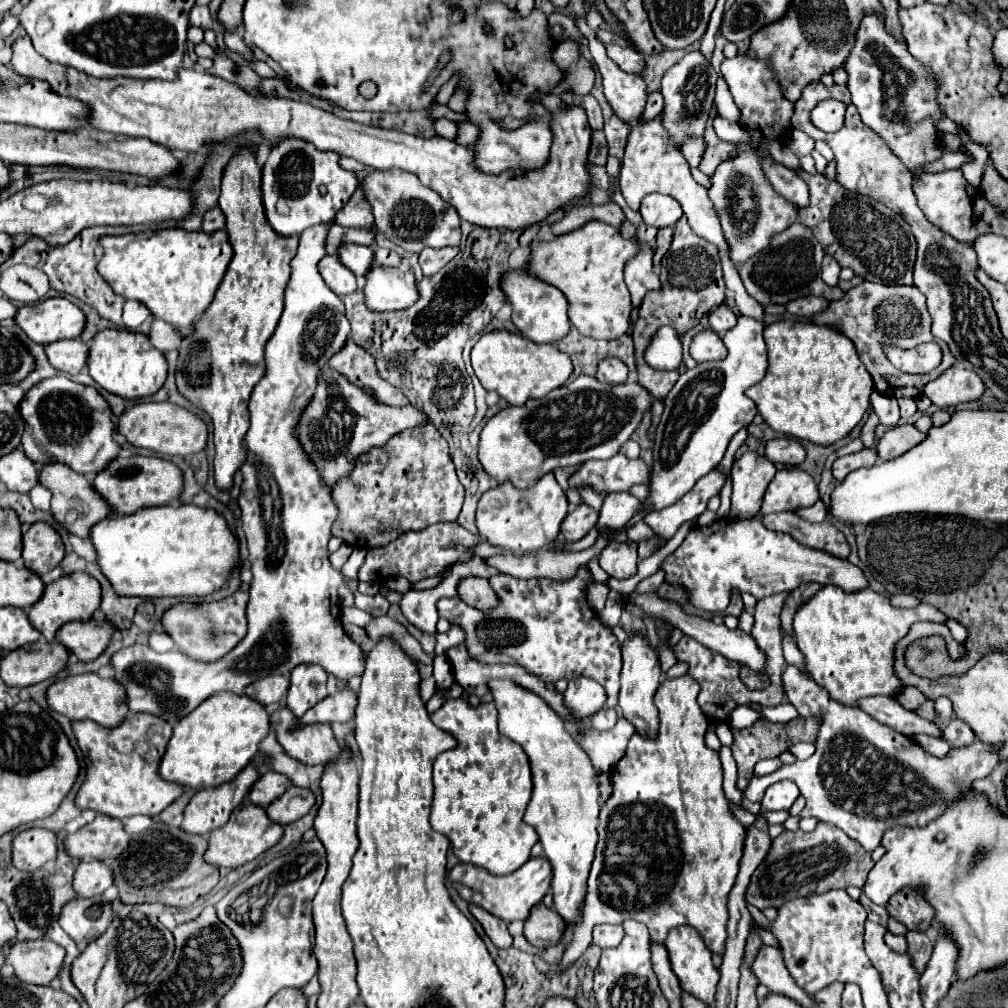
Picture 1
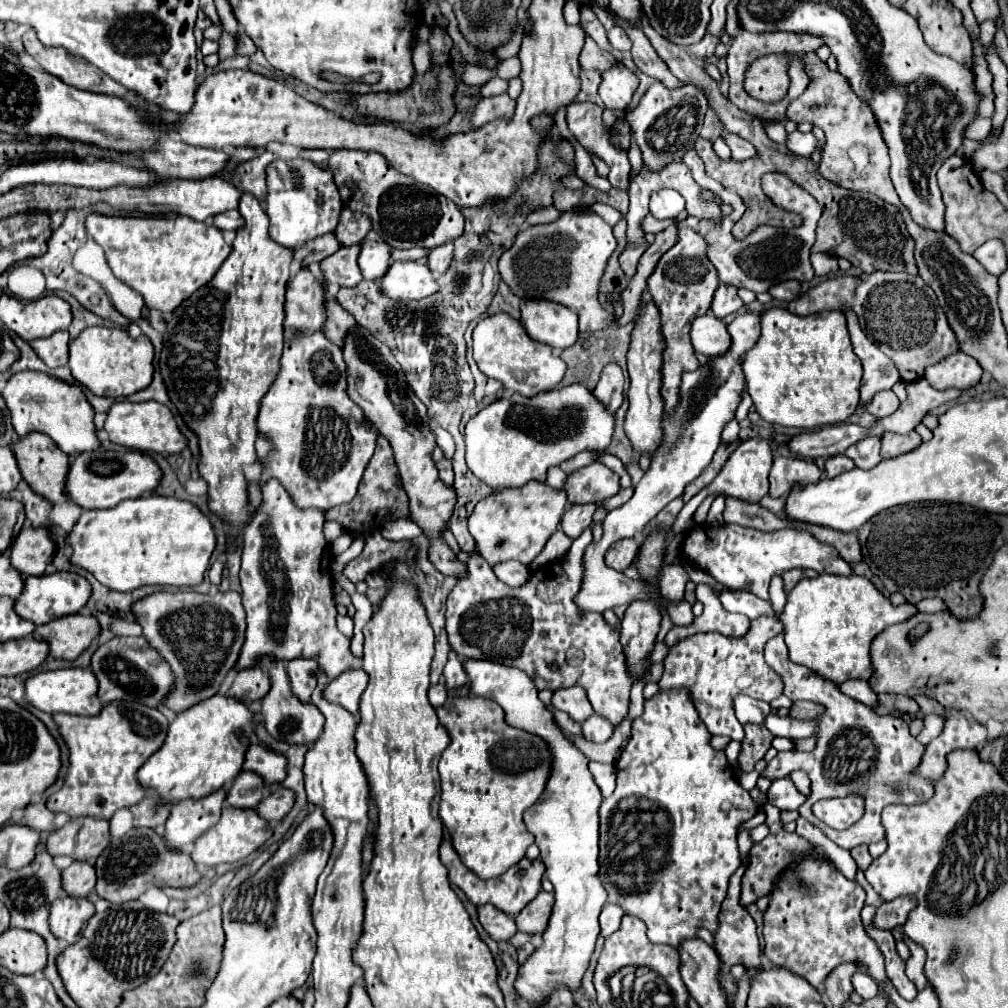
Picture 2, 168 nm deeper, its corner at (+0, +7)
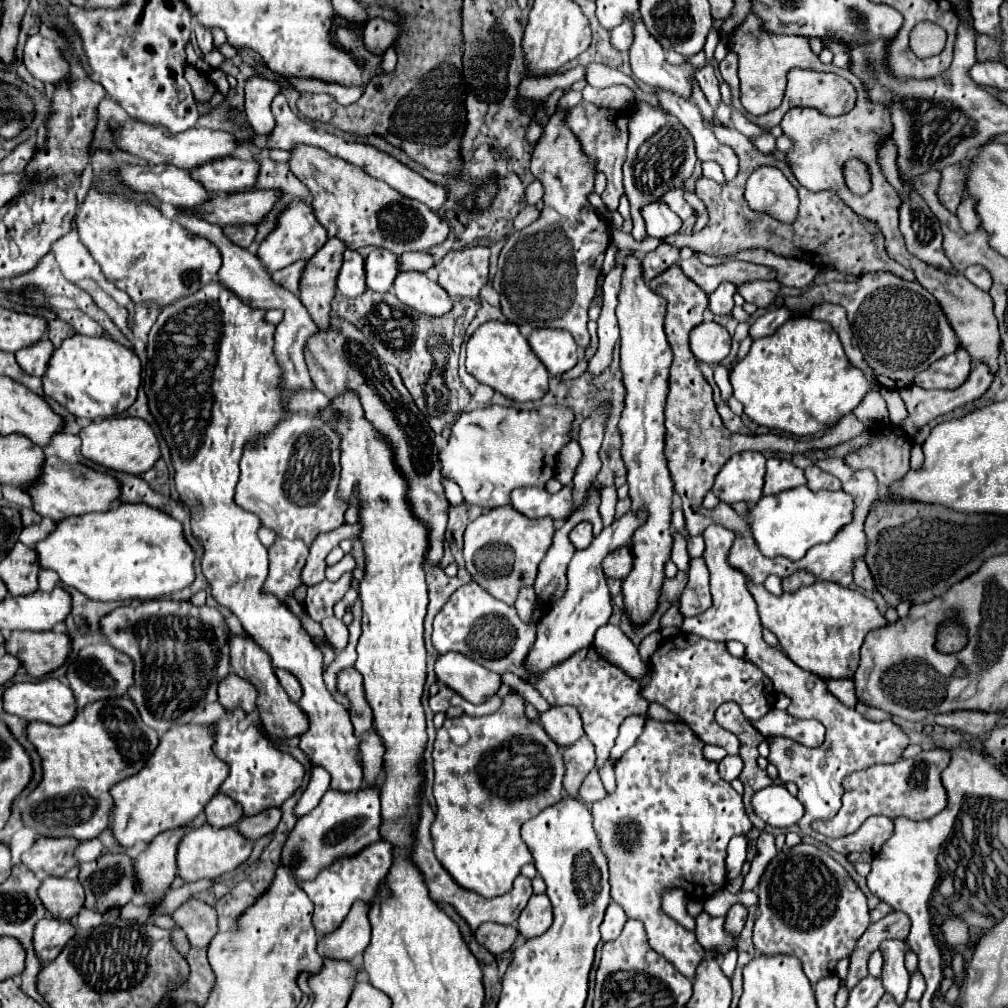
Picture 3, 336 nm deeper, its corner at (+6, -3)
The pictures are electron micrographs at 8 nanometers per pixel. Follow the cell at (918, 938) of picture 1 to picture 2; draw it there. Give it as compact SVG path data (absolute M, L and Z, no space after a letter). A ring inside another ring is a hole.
M904 938L904 942L908 944L908 948L912 952L912 958L906 962L906 976L914 982L914 986L920 992L928 984L928 980L924 976L924 950L920 950L920 946L916 946L910 938Z

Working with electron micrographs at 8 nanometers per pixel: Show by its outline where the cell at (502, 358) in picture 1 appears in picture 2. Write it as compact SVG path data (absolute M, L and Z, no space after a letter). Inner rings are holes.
M498 312L482 318L474 328L474 360L478 368L494 380L500 380L504 388L522 396L536 396L538 392L552 390L560 384L566 372L566 364L558 358L548 344L540 344L528 338L520 320L514 320L506 312Z

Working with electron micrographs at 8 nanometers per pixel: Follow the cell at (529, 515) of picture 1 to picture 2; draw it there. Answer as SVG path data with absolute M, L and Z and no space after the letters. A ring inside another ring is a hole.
M528 482L516 490L492 492L476 504L468 518L468 528L476 540L478 554L496 566L506 560L518 560L528 566L546 546L548 538L556 532L560 518L566 510L566 494L550 488L548 484Z

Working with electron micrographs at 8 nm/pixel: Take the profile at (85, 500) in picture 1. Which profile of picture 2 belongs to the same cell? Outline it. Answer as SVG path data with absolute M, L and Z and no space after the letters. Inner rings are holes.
M34 432L34 434L28 434L24 438L18 438L16 442L12 442L12 452L16 454L16 464L20 464L20 474L22 474L22 480L28 482L28 486L44 496L46 500L50 500L52 504L56 502L64 502L68 500L66 498L66 492L64 492L64 478L68 474L68 454L64 454L54 442L52 438L48 438L46 434L40 434L40 432Z

